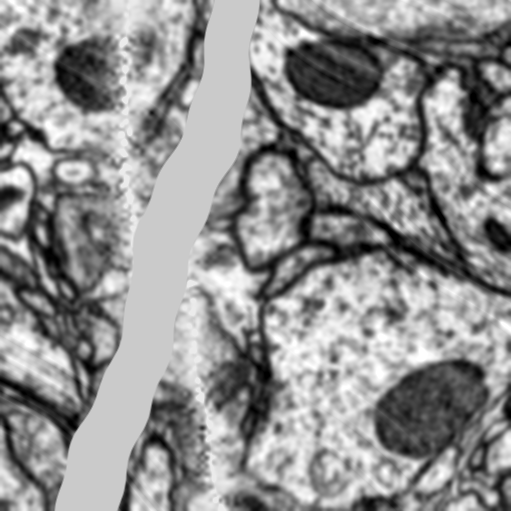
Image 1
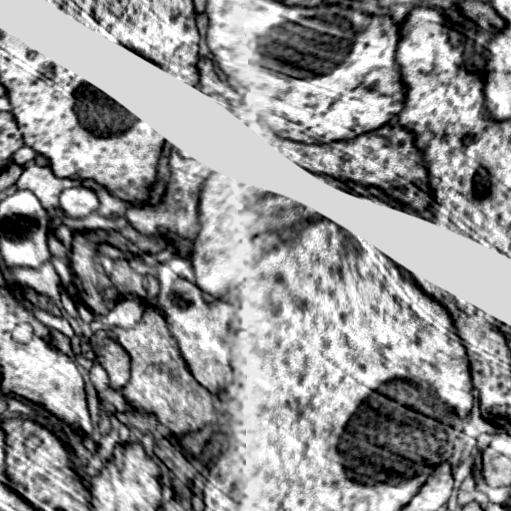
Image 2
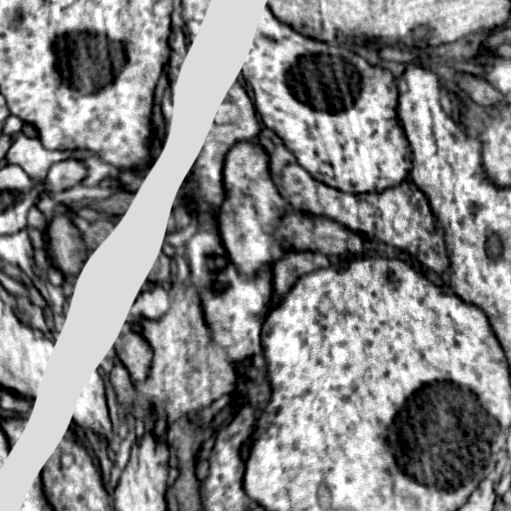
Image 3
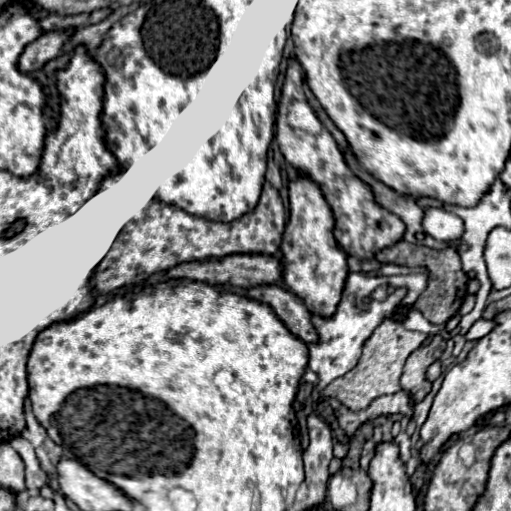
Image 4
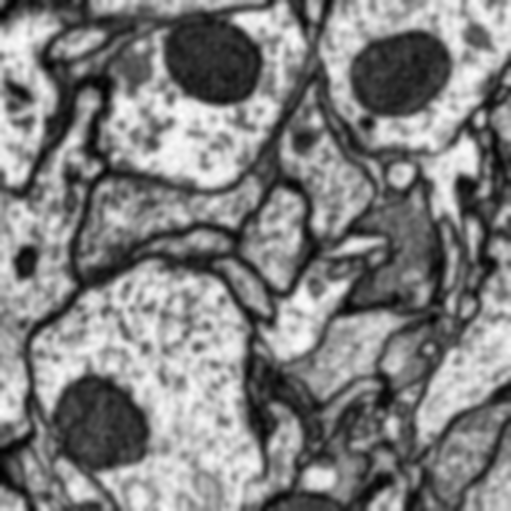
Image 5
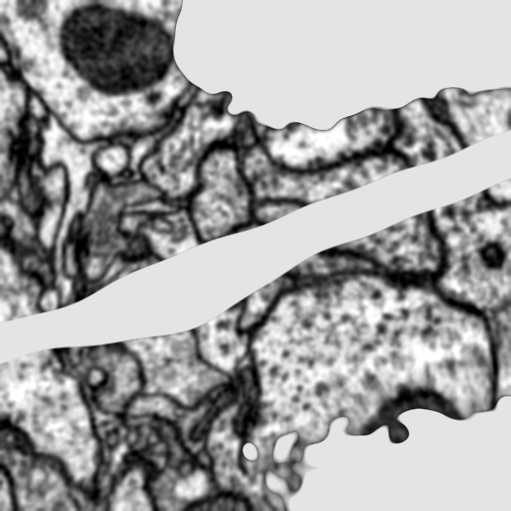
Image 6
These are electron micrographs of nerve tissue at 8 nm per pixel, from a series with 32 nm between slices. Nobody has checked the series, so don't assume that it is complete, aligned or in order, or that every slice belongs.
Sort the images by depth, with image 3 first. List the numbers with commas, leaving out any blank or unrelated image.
3, 2, 1, 4, 6, 5

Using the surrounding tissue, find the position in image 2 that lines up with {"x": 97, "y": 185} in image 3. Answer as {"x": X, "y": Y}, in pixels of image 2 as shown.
{"x": 108, "y": 219}

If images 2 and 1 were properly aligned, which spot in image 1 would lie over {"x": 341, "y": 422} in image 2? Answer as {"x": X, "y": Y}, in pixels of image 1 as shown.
{"x": 378, "y": 394}

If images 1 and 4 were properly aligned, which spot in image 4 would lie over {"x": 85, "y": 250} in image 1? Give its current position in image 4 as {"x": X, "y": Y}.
{"x": 434, "y": 293}

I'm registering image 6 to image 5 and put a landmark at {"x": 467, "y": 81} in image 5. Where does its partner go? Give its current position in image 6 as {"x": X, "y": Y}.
{"x": 41, "y": 56}

